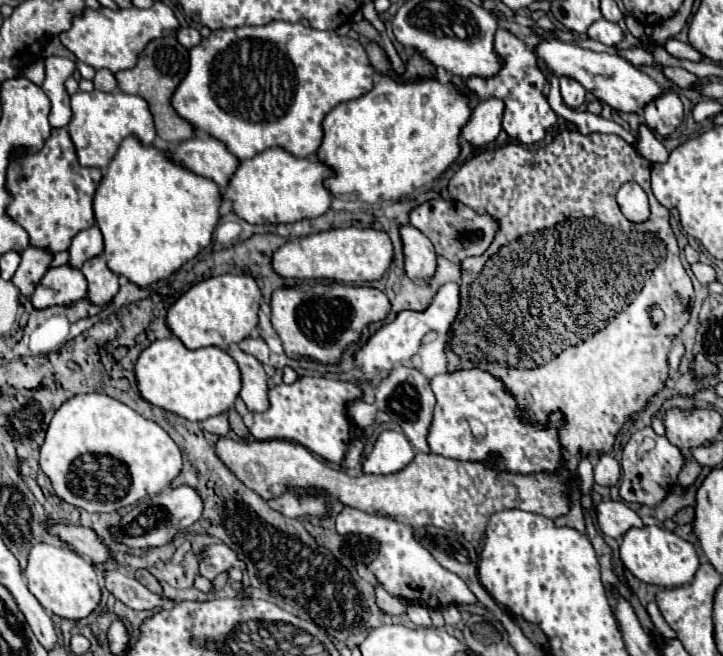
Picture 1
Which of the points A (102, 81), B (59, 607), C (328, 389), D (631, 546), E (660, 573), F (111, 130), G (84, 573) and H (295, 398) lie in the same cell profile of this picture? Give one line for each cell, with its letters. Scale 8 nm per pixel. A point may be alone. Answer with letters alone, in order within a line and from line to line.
A
B G
C H
D E
F

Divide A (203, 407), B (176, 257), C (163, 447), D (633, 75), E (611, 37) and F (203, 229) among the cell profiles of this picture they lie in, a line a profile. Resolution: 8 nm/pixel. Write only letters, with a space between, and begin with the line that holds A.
A
B F
C
D
E

